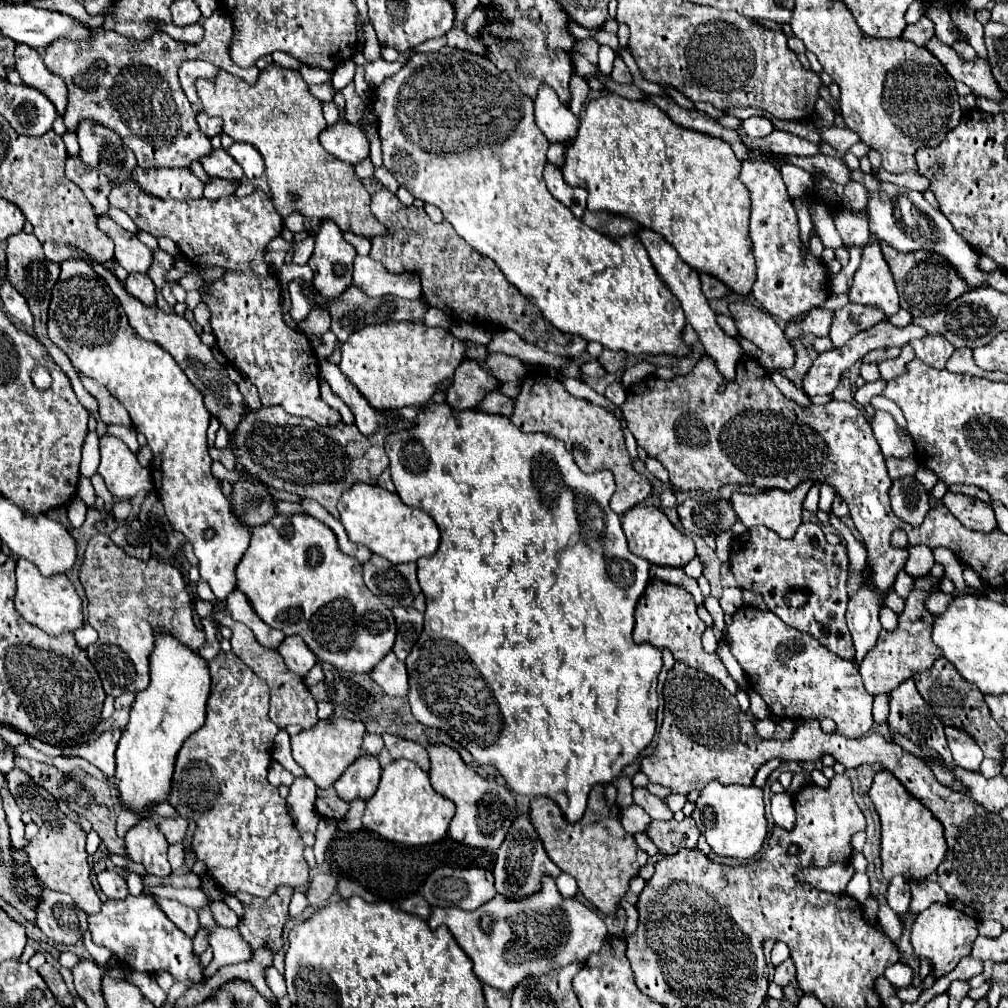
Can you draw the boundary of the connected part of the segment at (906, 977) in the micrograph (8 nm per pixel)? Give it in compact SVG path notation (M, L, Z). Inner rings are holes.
M897 962L897 964L893 964L893 966L889 966L889 968L885 970L885 976L887 976L887 980L891 980L897 988L909 988L911 982L913 982L915 972L913 972L911 966L907 966L907 964L903 964L903 962Z

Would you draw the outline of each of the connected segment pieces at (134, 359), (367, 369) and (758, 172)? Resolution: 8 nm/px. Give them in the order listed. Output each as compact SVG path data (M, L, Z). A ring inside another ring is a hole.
M65 260L61 262L61 276L53 288L53 298L49 306L49 338L69 356L75 370L103 384L129 412L133 420L133 428L145 434L147 444L153 450L153 462L149 466L155 492L159 494L165 514L173 526L185 534L191 542L195 556L199 560L201 578L211 586L217 600L225 600L231 590L235 590L235 566L249 546L249 530L247 526L239 526L235 522L235 514L231 514L231 502L221 490L221 480L213 476L211 456L207 450L207 428L211 420L211 412L203 402L203 394L189 382L185 372L177 366L177 362L155 342L147 342L139 338L127 322L127 316L117 308L117 298L111 294L107 284L93 272L89 262L83 260ZM205 530L215 530L213 538L205 540Z
M393 322L367 326L347 338L341 344L339 368L343 376L367 398L375 410L391 410L401 406L425 406L439 388L447 388L455 374L455 368L465 358L465 344L457 340L449 330L427 328L423 322Z
M763 161L742 162L741 182L751 194L751 240L757 264L757 280L751 294L757 298L765 312L785 322L801 312L821 306L827 300L825 266L809 252L805 258L801 256L797 214L793 210L779 169Z

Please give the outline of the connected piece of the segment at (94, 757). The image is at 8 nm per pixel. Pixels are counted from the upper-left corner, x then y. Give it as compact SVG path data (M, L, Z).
M113 728L103 732L95 742L83 744L83 746L73 746L73 748L53 748L47 746L47 743L41 742L37 738L28 739L27 744L36 750L41 750L43 754L49 757L57 756L79 756L103 770L107 778L115 776L115 750L121 738L121 730Z

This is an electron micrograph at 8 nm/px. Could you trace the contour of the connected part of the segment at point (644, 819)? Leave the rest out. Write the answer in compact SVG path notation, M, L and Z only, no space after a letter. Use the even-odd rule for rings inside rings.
M631 804L629 808L623 810L623 826L627 832L637 834L637 832L645 832L651 824L651 816L639 808L637 804Z

